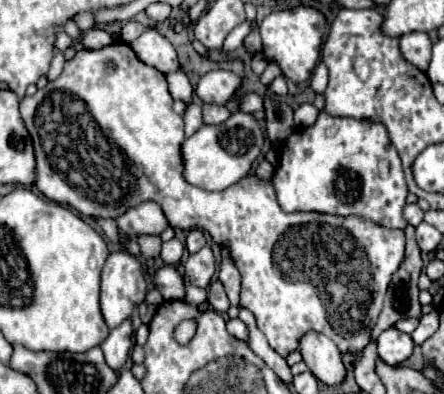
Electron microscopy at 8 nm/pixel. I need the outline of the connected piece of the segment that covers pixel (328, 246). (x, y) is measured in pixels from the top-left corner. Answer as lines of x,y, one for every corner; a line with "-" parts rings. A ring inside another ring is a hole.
114,42
114,44
98,48
98,50
86,50
86,48
78,50
72,60
66,60
62,74
56,80
48,82
48,86
40,88
34,96
26,96
20,102
20,112
22,112
22,120
24,120
24,124
26,124
26,128
32,136
32,142
34,142
34,156
36,156
36,180
34,180
34,184
46,198
50,198
54,202
60,202
60,204
68,204
74,210
78,210
80,214
90,216
90,218
114,218
114,220
118,216
122,216
126,210
136,208
142,202
154,200
162,206
162,210
164,210
172,228
182,228
182,230
200,228
204,232
210,232
212,240
220,247
221,240
230,242
232,258
234,258
234,262
236,262
236,266
242,274
240,306
248,308
256,316
256,326
264,332
264,336
268,338
268,344
280,356
286,358
290,352
298,350
300,338
306,336
308,332
326,334
328,338
332,338
336,342
340,352
354,352
356,354
356,352
362,352
364,346
370,342
370,332
372,332
374,322
376,322
376,318
382,310
382,300
384,300
384,294
386,294
388,284
392,280
392,274
400,268
400,264
404,260
404,232
402,230
388,230
388,228
382,228
378,224
372,224
372,222
356,218
356,216
346,216
344,218
344,216
328,216
328,214
316,214
316,212
286,214
278,206
276,192
274,192
272,184
270,182
260,182
254,176
246,176
240,184
234,184
234,186
230,186
222,192
208,192
208,190
202,190
202,188
196,188
196,186
188,184
182,178
182,158
180,158
180,146
184,142
184,122
182,122
182,116
178,116
172,110
172,96
170,96
170,90
168,90
168,80
160,70
144,64
136,56
136,52
132,50
130,44

